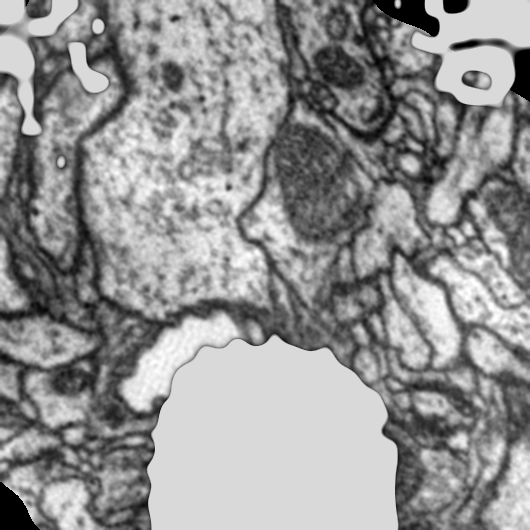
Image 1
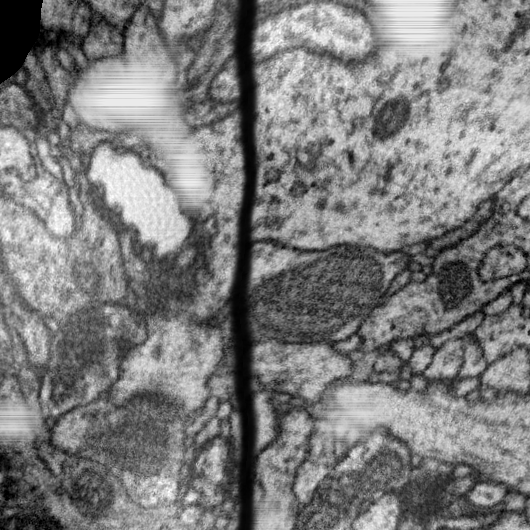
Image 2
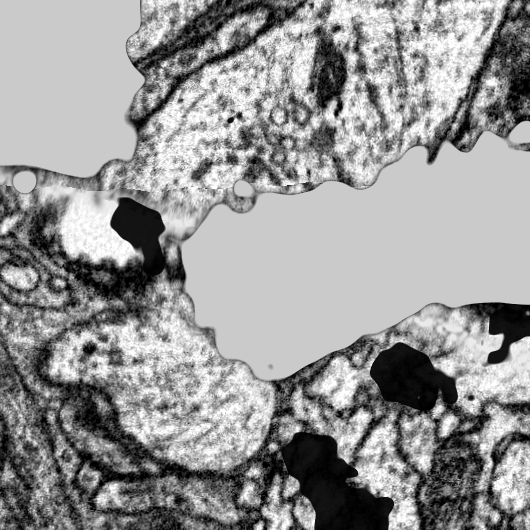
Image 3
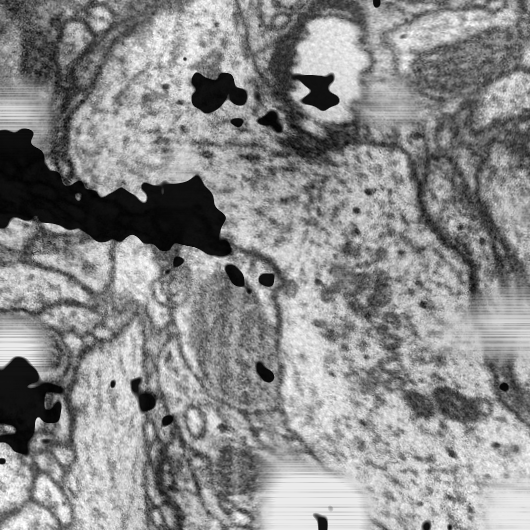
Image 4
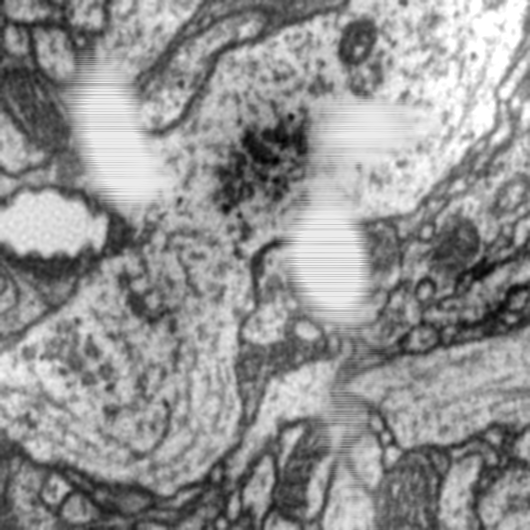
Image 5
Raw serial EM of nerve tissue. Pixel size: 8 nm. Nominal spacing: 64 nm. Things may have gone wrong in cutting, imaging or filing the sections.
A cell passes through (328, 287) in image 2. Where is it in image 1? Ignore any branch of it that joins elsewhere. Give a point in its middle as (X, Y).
(315, 192)

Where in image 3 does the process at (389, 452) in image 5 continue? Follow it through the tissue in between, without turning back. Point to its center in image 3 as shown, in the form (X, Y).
(449, 423)

